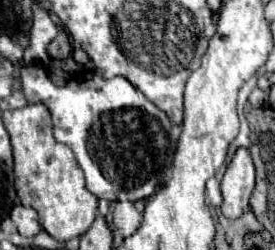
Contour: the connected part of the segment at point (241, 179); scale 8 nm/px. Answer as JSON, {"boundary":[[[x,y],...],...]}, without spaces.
{"boundary":[[[239,147],[221,179],[221,195],[223,195],[221,211],[227,219],[237,219],[243,215],[243,207],[247,205],[253,187],[255,187],[253,159],[249,155],[249,149]]]}

